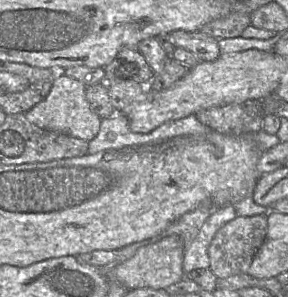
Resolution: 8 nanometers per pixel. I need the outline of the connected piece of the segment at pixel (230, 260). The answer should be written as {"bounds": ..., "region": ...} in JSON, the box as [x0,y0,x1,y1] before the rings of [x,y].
{"bounds":[209,215,267,279],"region":[[[267,215],[237,216],[214,235],[209,248],[209,269],[218,279],[248,273],[249,267],[267,235]]]}

